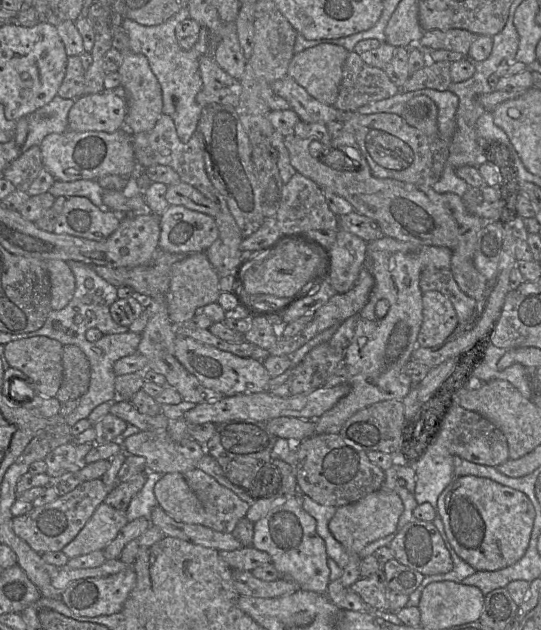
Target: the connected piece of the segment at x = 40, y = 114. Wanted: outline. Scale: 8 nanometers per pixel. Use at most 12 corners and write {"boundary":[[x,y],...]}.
{"boundary":[[56,95],[29,114],[22,152],[49,134],[68,131],[75,99]]}

